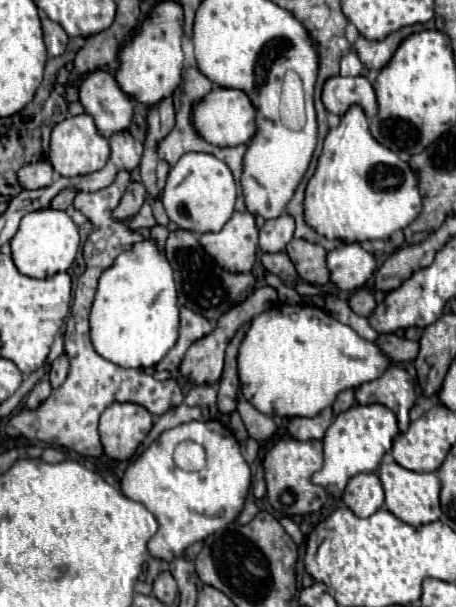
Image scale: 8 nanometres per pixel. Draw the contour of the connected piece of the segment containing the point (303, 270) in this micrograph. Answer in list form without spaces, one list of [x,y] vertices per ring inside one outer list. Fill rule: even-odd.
[[[293,239],[287,245],[287,255],[303,281],[319,287],[329,283],[329,269],[325,267],[327,251],[323,247],[317,247],[305,239]]]

